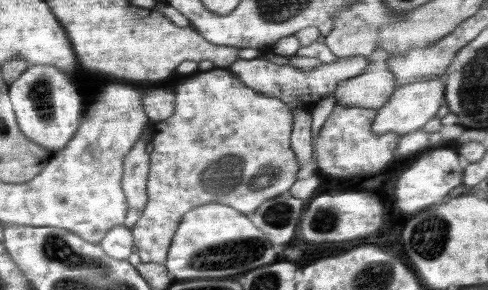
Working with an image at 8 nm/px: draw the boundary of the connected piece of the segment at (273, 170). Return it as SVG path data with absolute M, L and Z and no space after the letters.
M214 68L210 71L198 71L197 73L190 75L188 80L181 82L175 88L175 112L173 116L161 121L152 123L152 128L155 130L154 137L150 142L149 147L149 165L150 172L147 177L147 204L144 208L143 214L137 220L137 223L131 227L132 237L134 245L137 246L137 252L141 258L141 262L149 264L151 262L155 264L164 264L166 261L173 235L179 223L185 213L207 203L221 203L232 206L235 210L242 212L246 215L251 215L257 207L261 206L266 200L271 200L274 196L279 196L283 192L287 192L291 185L297 180L297 173L300 170L300 163L298 162L297 155L293 153L291 149L290 134L293 128L293 112L290 105L283 103L277 98L266 95L265 93L256 92L251 88L248 88L237 79L233 73L227 69Z

